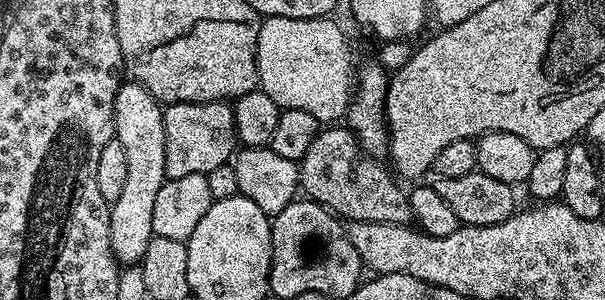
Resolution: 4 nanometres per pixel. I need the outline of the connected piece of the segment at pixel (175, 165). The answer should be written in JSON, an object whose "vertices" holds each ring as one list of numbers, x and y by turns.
{"vertices":[[227,102,170,103,163,108,163,112,166,133,164,174,167,178,190,177,190,173,207,176,210,169,218,169,218,165,233,158,238,140,232,107]]}

